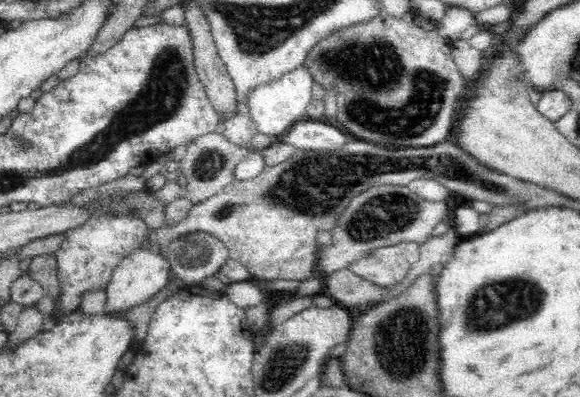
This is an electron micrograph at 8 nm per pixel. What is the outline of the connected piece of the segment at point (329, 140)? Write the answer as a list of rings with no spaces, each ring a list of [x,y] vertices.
[[[302,117],[296,119],[282,134],[277,136],[281,142],[289,143],[296,149],[332,150],[343,145],[347,140],[340,128],[330,120]]]

